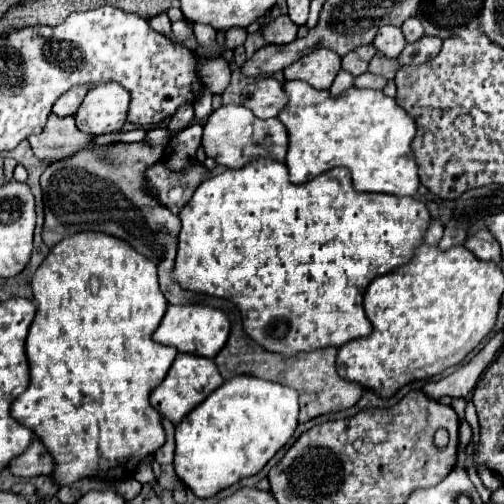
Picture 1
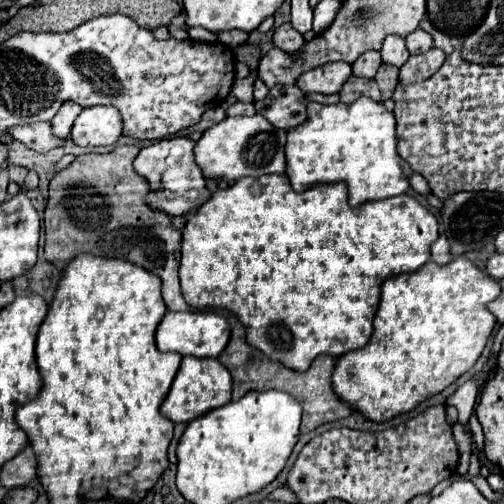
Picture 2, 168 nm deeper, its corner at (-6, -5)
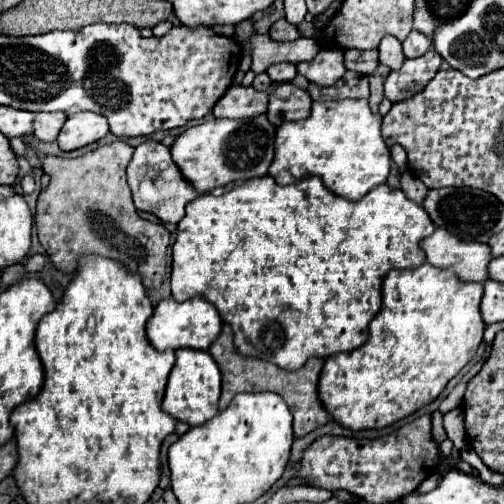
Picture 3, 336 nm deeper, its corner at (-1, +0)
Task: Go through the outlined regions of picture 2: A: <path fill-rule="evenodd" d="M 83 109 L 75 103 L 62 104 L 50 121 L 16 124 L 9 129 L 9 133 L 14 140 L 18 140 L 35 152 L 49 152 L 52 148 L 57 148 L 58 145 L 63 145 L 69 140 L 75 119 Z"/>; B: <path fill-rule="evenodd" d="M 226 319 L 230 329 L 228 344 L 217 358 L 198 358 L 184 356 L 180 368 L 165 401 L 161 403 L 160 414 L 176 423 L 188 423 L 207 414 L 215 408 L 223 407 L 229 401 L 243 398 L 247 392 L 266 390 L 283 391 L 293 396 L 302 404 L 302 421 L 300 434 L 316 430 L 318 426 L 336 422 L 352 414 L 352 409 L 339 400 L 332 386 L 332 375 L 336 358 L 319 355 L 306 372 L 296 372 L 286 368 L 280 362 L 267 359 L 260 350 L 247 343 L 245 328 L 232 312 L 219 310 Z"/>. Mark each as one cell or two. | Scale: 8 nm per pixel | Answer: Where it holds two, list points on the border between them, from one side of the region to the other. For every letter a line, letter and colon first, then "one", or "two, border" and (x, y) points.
A: two, border (50, 121), (51, 133), (57, 138), (64, 138), (66, 140)
B: two, border (217, 357), (218, 361), (230, 374), (232, 400)

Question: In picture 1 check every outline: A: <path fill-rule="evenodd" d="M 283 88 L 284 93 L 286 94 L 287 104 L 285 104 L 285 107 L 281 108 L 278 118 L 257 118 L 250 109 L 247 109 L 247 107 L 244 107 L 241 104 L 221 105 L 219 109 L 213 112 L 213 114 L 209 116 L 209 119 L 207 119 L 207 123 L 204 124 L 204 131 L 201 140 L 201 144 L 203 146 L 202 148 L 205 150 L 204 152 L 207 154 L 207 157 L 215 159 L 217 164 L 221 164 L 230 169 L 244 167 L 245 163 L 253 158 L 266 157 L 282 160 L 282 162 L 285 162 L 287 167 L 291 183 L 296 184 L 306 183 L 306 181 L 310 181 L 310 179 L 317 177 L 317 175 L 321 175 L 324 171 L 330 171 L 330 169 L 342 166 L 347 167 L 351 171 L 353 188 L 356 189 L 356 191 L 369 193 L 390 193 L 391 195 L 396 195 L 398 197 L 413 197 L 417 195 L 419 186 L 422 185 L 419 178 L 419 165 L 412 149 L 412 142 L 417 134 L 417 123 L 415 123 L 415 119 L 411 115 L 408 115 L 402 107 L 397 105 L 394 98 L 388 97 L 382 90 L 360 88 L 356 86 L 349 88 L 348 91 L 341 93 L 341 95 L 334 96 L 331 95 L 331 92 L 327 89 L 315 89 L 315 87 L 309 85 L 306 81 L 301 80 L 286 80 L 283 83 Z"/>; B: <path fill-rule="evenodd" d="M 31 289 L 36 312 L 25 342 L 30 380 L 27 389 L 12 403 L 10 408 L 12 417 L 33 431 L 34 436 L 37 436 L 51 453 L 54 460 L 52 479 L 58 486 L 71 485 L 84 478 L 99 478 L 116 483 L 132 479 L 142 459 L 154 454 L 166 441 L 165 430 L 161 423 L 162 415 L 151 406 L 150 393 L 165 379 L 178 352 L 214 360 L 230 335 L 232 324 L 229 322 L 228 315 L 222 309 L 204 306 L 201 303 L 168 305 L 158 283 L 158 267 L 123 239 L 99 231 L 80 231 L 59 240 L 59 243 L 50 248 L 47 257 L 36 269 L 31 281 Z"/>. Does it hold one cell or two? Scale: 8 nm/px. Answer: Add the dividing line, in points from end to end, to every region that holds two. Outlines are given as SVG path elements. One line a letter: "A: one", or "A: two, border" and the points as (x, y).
A: two, border (278, 117), (288, 136), (284, 161)
B: two, border (168, 305), (151, 336), (161, 344), (172, 346), (177, 352)

